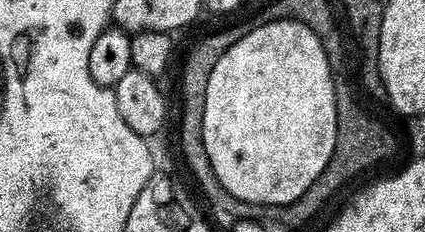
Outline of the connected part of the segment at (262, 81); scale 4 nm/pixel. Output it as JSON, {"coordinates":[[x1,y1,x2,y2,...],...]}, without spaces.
{"coordinates":[[280,19,270,21,268,24,258,25,252,32,244,34,238,42,226,49,225,59,220,59,220,67,215,67,212,75,212,88,210,89,210,105,206,108,206,122,204,123,204,136,208,140,207,153,212,155,214,177,234,197,243,203,253,203,263,207,287,207,288,204,300,199,310,189,310,185,319,174,326,169,335,151,336,143,336,113,335,113,335,81,331,65,324,52,324,39,298,19]]}

